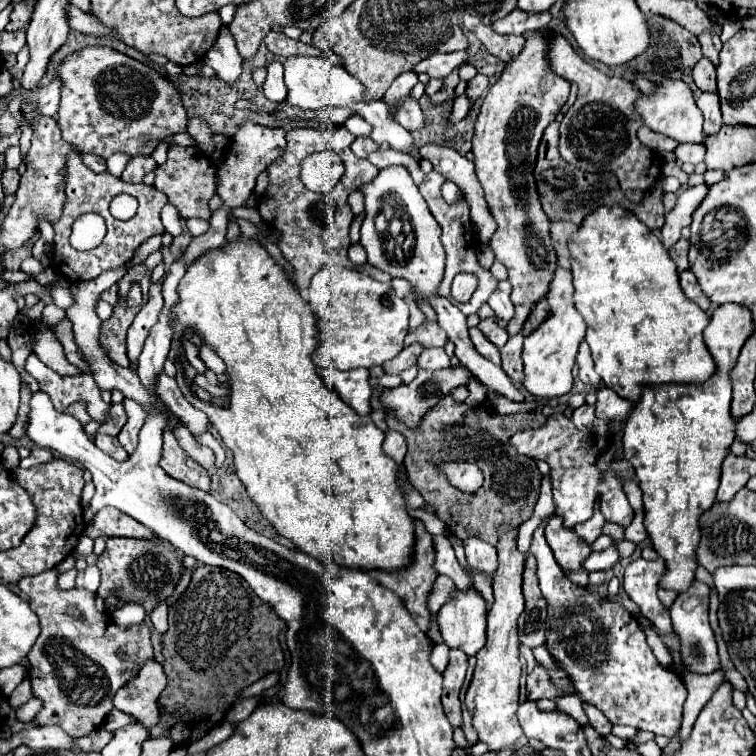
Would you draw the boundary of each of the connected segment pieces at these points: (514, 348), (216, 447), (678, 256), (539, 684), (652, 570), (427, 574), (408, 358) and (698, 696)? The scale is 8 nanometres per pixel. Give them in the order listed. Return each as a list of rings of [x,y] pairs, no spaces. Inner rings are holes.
[[[515,334],[509,338],[509,342],[501,348],[501,368],[505,374],[515,380],[523,382],[523,360],[521,360],[521,348],[523,348],[523,334]]]
[[[207,430],[207,432],[203,432],[203,434],[195,434],[193,436],[199,444],[205,444],[205,446],[209,446],[213,452],[215,452],[215,456],[217,456],[217,466],[221,466],[223,462],[225,462],[225,450],[223,450],[223,446],[217,442],[217,438]]]
[[[681,238],[673,248],[671,248],[671,260],[677,266],[677,272],[683,272],[689,268],[689,260],[687,260],[687,250],[689,250],[689,240]]]
[[[535,666],[535,670],[527,676],[527,698],[529,700],[541,700],[541,698],[557,700],[565,694],[567,694],[565,690],[553,686],[553,682],[549,680],[549,674],[543,666]]]
[[[637,558],[625,568],[623,576],[623,588],[629,594],[629,598],[641,608],[641,614],[651,620],[651,624],[661,634],[671,634],[671,618],[669,610],[659,602],[657,590],[659,590],[659,578],[665,572],[665,562],[661,558],[657,560],[645,560]]]
[[[415,520],[415,536],[417,536],[417,544],[415,544],[415,558],[413,564],[407,570],[401,572],[381,572],[381,570],[371,570],[369,576],[373,576],[373,580],[377,580],[381,586],[397,592],[397,596],[407,604],[413,620],[417,622],[417,626],[427,634],[431,628],[431,620],[433,614],[427,610],[427,598],[433,592],[433,584],[437,580],[437,570],[433,568],[433,536],[425,530],[425,524],[421,520]]]
[[[415,342],[411,346],[407,346],[401,354],[397,354],[391,362],[387,362],[383,368],[385,368],[387,374],[401,374],[403,370],[407,370],[407,368],[417,364],[417,358],[419,358],[421,352],[423,352],[423,344]]]
[[[723,670],[715,672],[709,678],[695,678],[689,672],[685,672],[681,678],[683,678],[683,684],[689,690],[689,696],[685,700],[685,710],[683,710],[683,724],[681,724],[681,730],[679,730],[679,736],[685,740],[691,734],[691,728],[693,728],[701,708],[709,702],[709,698],[715,694],[719,684],[723,684],[727,681],[727,678]]]

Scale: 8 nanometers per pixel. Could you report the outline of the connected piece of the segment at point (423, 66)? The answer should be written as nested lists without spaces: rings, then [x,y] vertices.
[[[465,50],[455,52],[455,54],[437,54],[437,56],[431,56],[429,60],[423,60],[421,64],[417,64],[417,68],[413,68],[413,72],[417,72],[417,74],[425,72],[431,78],[445,78],[453,70],[463,66],[467,60],[469,60],[469,54]]]

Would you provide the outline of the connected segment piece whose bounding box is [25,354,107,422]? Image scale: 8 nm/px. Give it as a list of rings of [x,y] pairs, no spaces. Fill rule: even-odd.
[[[35,354],[25,360],[25,370],[39,382],[41,390],[51,398],[57,410],[65,410],[69,404],[81,400],[87,404],[87,414],[93,420],[105,420],[107,402],[101,400],[101,390],[95,386],[91,376],[57,376]]]

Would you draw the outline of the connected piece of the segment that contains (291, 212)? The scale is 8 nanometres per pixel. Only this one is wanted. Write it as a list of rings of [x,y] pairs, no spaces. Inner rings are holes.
[[[335,126],[335,128],[323,130],[323,132],[313,130],[313,128],[295,128],[287,134],[285,154],[267,168],[271,182],[259,204],[259,212],[269,226],[279,230],[279,234],[281,234],[279,248],[283,252],[283,256],[287,258],[287,262],[293,264],[295,282],[301,292],[307,290],[311,276],[317,270],[321,270],[325,264],[335,262],[335,264],[351,266],[351,262],[347,258],[347,248],[351,244],[349,226],[353,222],[353,212],[351,212],[351,206],[347,204],[347,196],[355,188],[371,182],[379,174],[379,168],[373,166],[369,160],[361,160],[361,158],[353,156],[353,152],[349,148],[353,140],[355,140],[355,136],[345,126]],[[323,150],[335,150],[341,156],[343,166],[345,166],[343,178],[329,194],[307,190],[299,178],[301,162],[307,156],[311,156],[313,152],[323,152]]]

